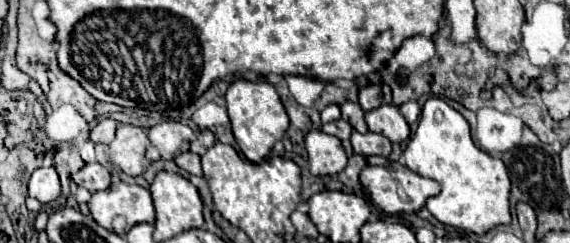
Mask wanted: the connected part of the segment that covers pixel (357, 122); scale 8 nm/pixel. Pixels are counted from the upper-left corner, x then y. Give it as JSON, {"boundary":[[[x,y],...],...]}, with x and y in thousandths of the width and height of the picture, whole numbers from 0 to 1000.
{"boundary":[[[605,416],[605,424],[595,432],[595,449],[598,449],[598,490],[602,490],[602,498],[612,498],[623,539],[630,539],[630,547],[644,547],[644,539],[647,539],[647,531],[644,531],[644,506],[640,506],[640,490],[637,490],[640,465],[637,465],[637,449],[633,449],[626,424]]]}

